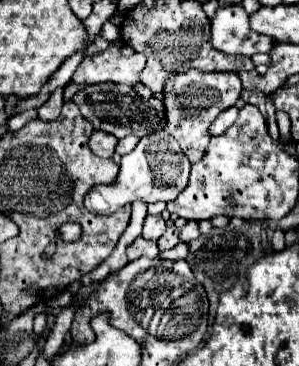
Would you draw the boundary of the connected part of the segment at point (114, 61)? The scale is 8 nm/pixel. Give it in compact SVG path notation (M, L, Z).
M96 53L84 57L72 75L74 83L126 83L134 85L138 81L140 71L144 69L146 57L142 53L134 53L132 57L124 57L122 53Z

